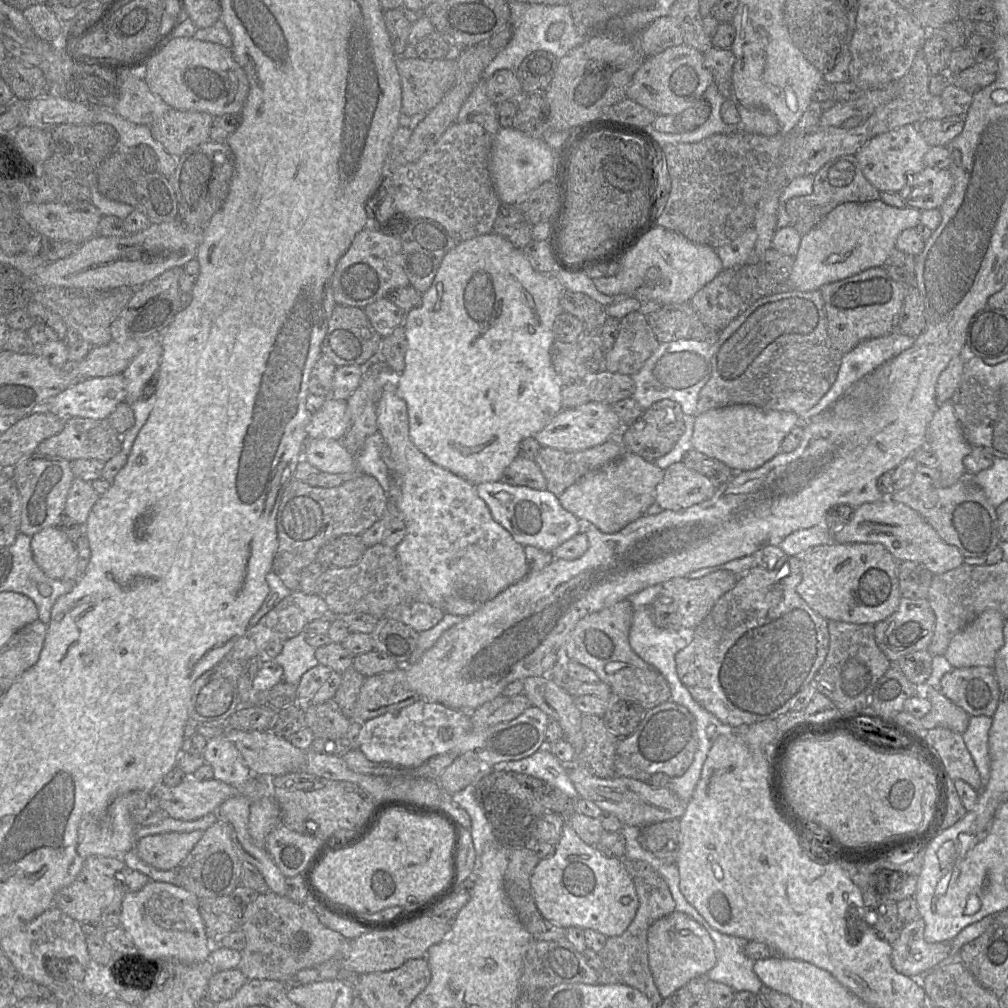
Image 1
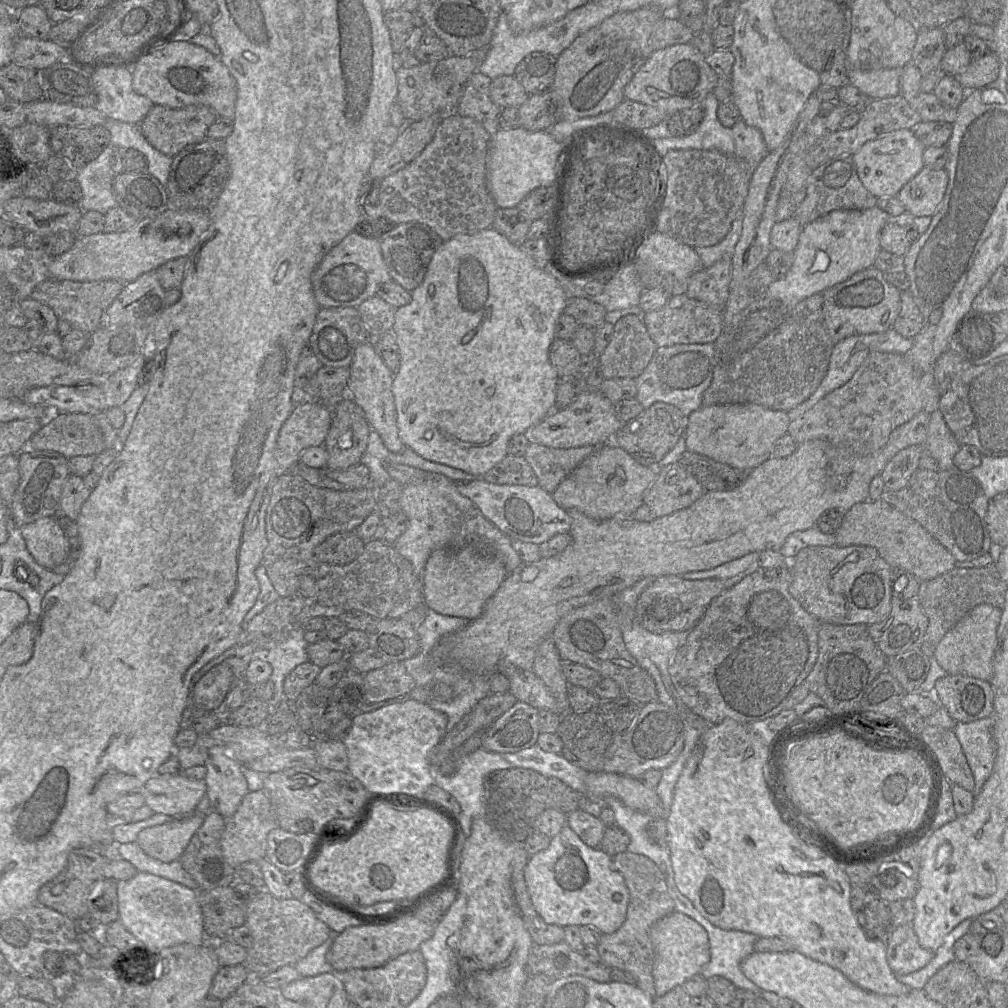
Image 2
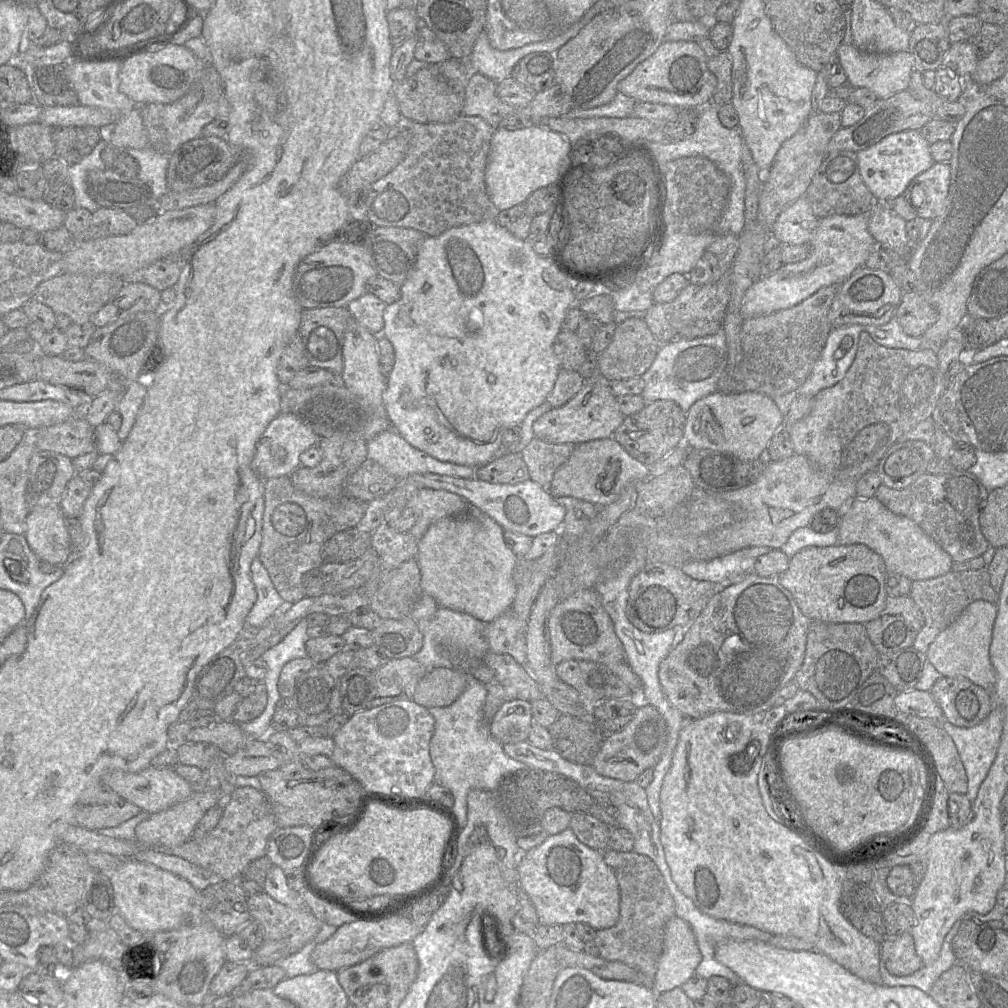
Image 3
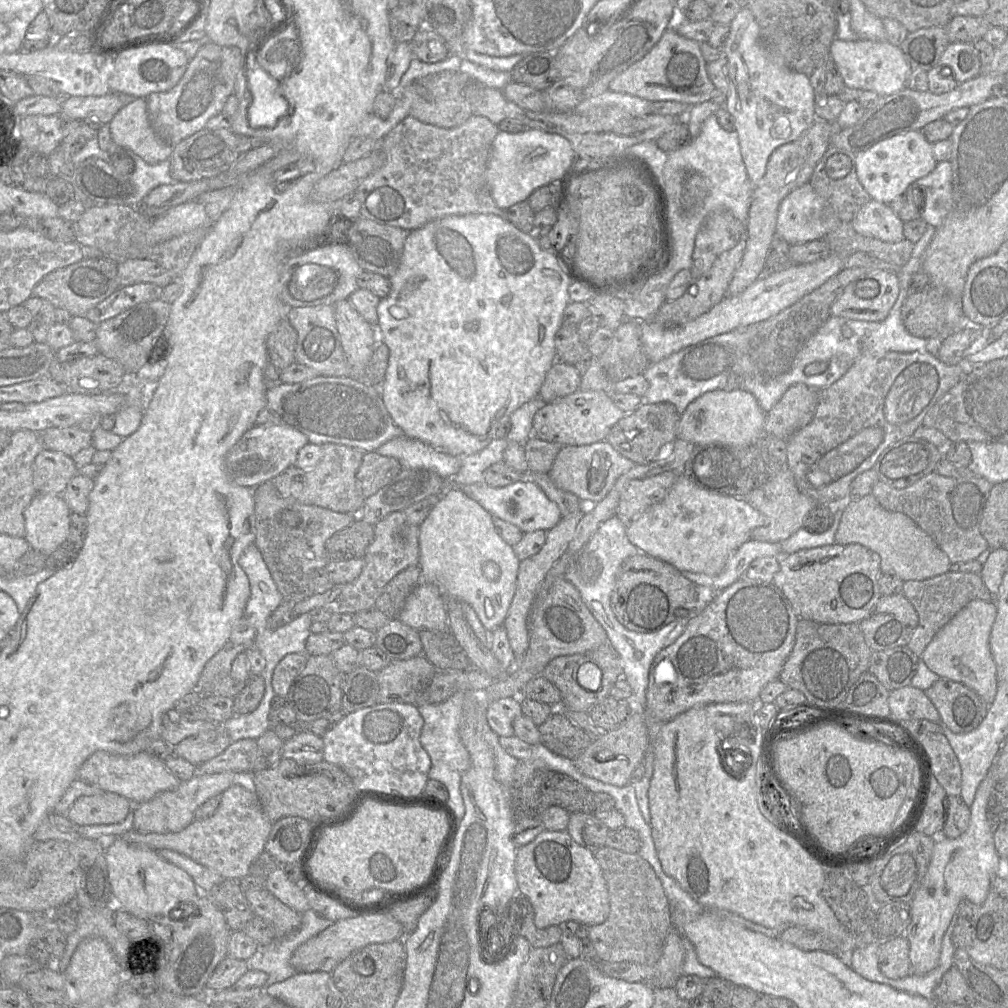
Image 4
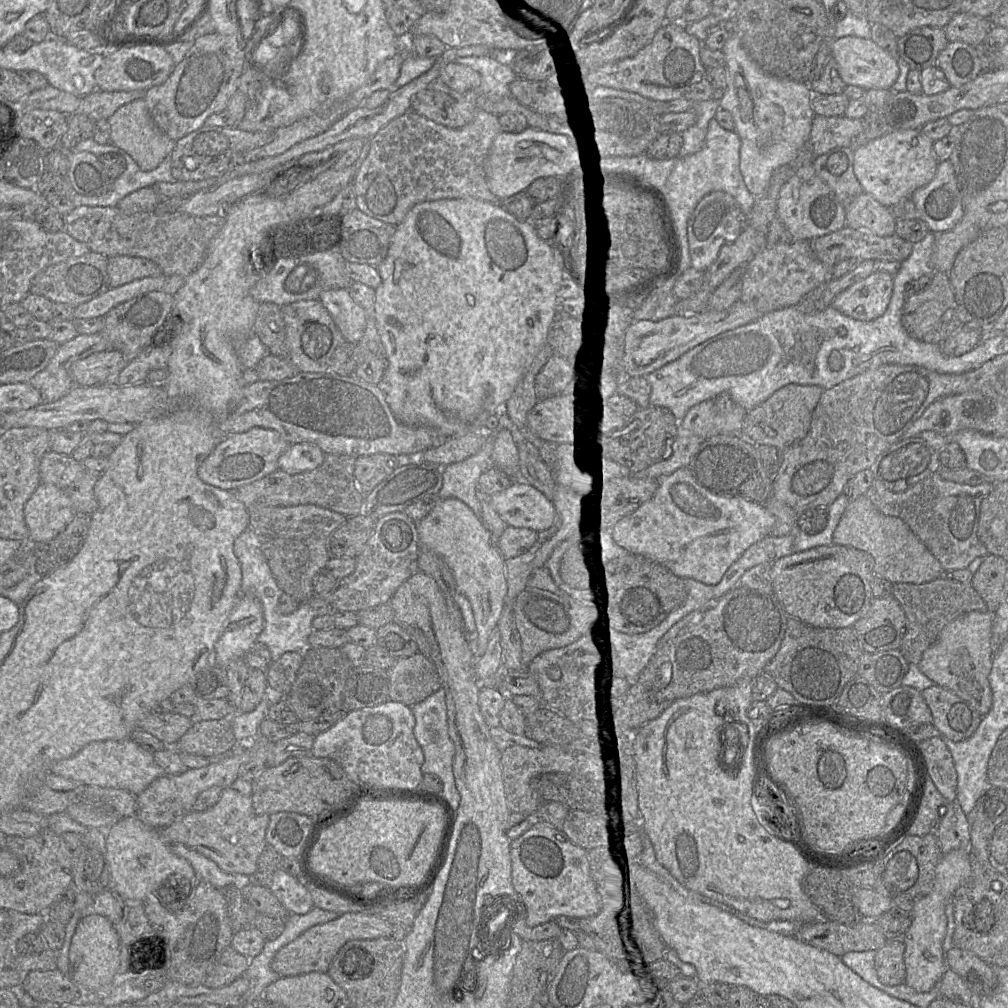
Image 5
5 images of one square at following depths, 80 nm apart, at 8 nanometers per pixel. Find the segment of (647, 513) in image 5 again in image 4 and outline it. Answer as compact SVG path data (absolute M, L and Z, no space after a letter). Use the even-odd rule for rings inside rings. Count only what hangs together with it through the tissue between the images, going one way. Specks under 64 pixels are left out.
M680 473L662 502L627 524L626 535L640 553L669 563L680 572L716 576L723 570L728 557L750 540L752 531L762 523L762 514L743 497L706 491Z

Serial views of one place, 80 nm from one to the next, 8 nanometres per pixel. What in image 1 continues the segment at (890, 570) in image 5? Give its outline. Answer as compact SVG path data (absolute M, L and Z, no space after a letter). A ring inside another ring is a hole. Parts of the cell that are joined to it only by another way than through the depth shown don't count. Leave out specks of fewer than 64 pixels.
M888 498L864 503L855 508L850 520L836 531L832 531L832 539L839 544L881 544L897 562L916 562L934 575L945 573L964 563L964 557L958 548L943 541L933 527L916 511Z

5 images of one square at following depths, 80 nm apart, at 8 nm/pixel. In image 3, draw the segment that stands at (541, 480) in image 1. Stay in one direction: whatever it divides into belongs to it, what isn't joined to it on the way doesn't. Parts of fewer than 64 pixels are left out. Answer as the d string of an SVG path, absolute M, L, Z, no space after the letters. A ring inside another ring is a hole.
M510 453L476 468L474 478L488 483L516 484L529 480L530 476L520 454Z

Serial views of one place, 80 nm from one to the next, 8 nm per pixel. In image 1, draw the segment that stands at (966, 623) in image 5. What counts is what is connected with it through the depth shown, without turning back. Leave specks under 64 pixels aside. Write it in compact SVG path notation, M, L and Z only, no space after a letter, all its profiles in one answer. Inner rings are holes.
M996 610L982 612L951 639L944 653L945 658L953 668L993 667L995 656L1004 644L1004 622L1005 617Z

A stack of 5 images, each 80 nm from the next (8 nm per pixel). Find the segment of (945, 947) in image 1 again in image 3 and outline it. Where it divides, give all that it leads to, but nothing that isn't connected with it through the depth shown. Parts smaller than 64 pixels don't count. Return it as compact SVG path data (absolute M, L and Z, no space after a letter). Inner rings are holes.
M909 931L895 937L886 937L880 946L881 961L886 970L894 976L908 976L923 967Z

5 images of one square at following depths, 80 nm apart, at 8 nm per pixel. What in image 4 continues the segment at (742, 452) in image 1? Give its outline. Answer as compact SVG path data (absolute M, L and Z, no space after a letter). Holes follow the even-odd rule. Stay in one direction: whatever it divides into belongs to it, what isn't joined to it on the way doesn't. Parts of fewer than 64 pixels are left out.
M719 389L707 392L690 403L678 426L678 436L694 445L719 443L733 447L746 447L764 435L766 412L756 398L741 389Z

